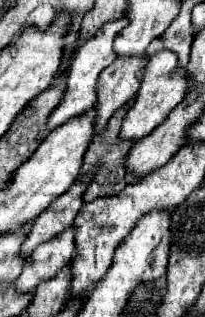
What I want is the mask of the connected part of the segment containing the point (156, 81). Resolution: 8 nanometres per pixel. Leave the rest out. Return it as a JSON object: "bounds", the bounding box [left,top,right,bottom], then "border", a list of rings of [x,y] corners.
{"bounds":[120,50,186,140],"border":[[[162,50],[158,54],[148,56],[148,62],[144,66],[144,74],[140,80],[140,90],[136,94],[134,104],[124,116],[122,128],[120,128],[120,140],[140,140],[148,136],[156,126],[160,126],[166,116],[182,102],[186,96],[186,72],[178,70],[178,58],[174,58],[174,52]]]}

